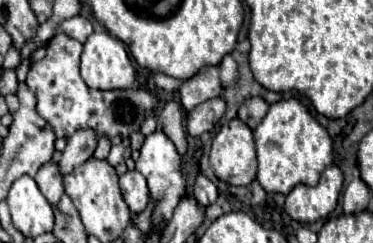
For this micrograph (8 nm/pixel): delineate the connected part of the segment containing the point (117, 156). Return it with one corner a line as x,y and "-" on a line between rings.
129,138
124,139
121,143
118,143
118,145
112,145
108,155
108,161
110,161
114,167
116,167
118,163
125,162
124,151
126,151
128,145
130,145

